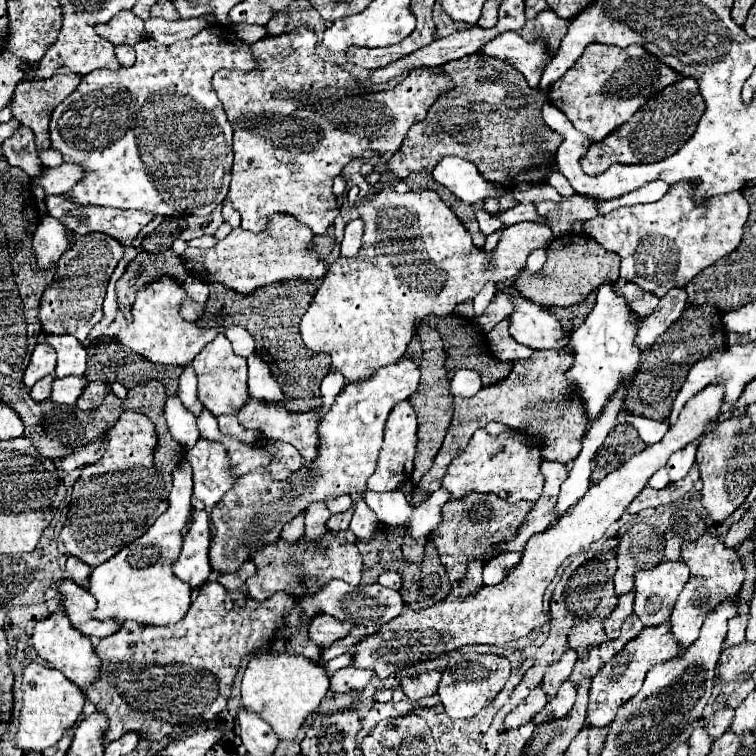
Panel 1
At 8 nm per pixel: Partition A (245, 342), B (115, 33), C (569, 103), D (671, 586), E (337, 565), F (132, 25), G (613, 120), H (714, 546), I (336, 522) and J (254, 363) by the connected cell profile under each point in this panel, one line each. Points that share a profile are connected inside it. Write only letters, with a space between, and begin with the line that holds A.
A
B F
C G
D
E
H
I
J

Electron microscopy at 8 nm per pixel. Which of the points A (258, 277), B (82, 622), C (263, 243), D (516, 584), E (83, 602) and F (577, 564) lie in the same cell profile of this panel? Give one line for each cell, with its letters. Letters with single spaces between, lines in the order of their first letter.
A C
B E
D
F

